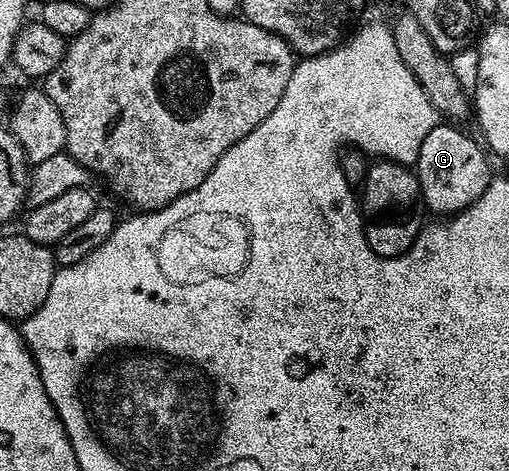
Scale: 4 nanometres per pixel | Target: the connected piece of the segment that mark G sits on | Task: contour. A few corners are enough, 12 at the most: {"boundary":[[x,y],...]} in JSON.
{"boundary":[[453,124],[420,143],[427,210],[453,215],[490,185],[487,150]]}

